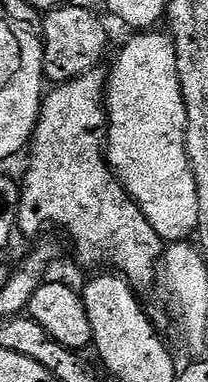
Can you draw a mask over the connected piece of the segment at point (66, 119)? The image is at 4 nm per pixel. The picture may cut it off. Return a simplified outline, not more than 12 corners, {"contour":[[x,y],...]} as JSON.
{"contour":[[106,75],[41,100],[18,229],[151,286],[166,245],[108,164]]}

